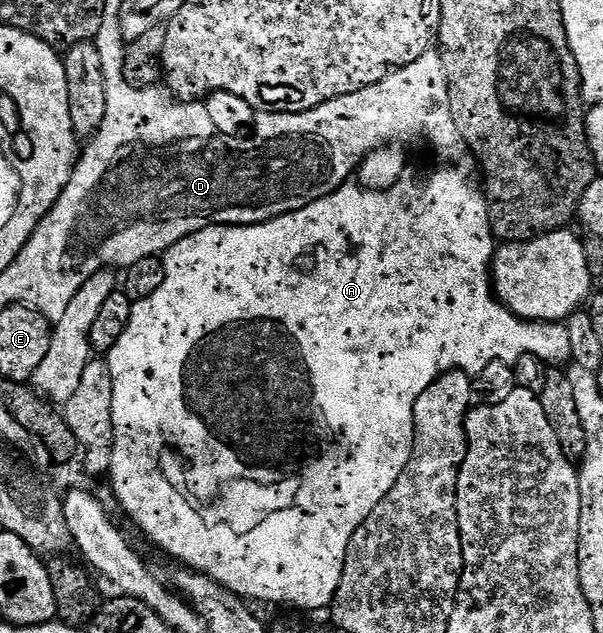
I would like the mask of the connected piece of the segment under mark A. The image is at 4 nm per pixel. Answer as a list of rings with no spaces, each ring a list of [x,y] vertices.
[[[439,167],[431,171],[427,179],[409,179],[402,177],[395,185],[384,191],[370,191],[362,187],[358,182],[348,181],[342,187],[337,188],[333,194],[323,199],[313,201],[293,213],[285,213],[276,219],[270,219],[264,223],[250,223],[244,227],[206,227],[181,241],[177,241],[162,256],[163,268],[165,269],[165,281],[161,281],[161,289],[149,297],[138,300],[131,308],[129,325],[125,325],[125,333],[121,333],[121,341],[113,345],[111,351],[106,352],[105,358],[109,365],[109,373],[113,379],[113,433],[115,440],[111,446],[111,470],[109,480],[111,487],[115,490],[115,499],[123,506],[123,511],[164,551],[175,559],[180,559],[184,568],[192,571],[202,571],[213,581],[217,581],[225,589],[229,589],[235,595],[242,597],[244,601],[256,599],[259,603],[288,603],[291,607],[300,607],[303,611],[319,611],[330,608],[331,602],[335,600],[337,585],[341,585],[341,573],[345,569],[345,553],[349,549],[349,541],[353,533],[377,509],[377,505],[387,496],[389,489],[397,485],[397,477],[409,465],[411,450],[415,444],[415,418],[413,409],[417,405],[417,397],[433,385],[440,375],[447,371],[463,371],[474,377],[485,365],[493,361],[514,364],[518,358],[525,354],[533,354],[540,359],[544,365],[563,365],[571,359],[569,343],[569,327],[566,322],[557,323],[533,323],[530,319],[519,319],[507,307],[503,306],[493,294],[491,281],[491,261],[495,258],[497,240],[491,234],[489,225],[489,213],[487,212],[487,201],[482,190],[479,191],[458,171],[455,167]]]

